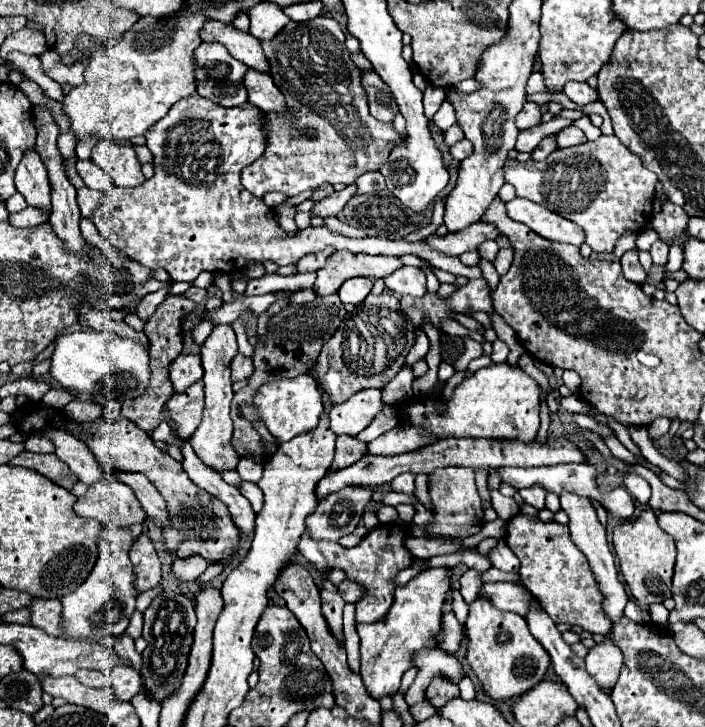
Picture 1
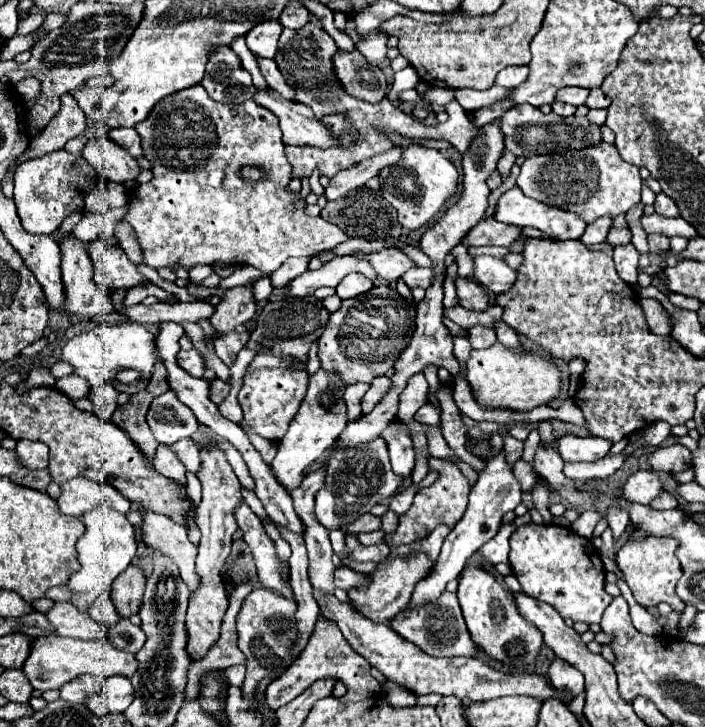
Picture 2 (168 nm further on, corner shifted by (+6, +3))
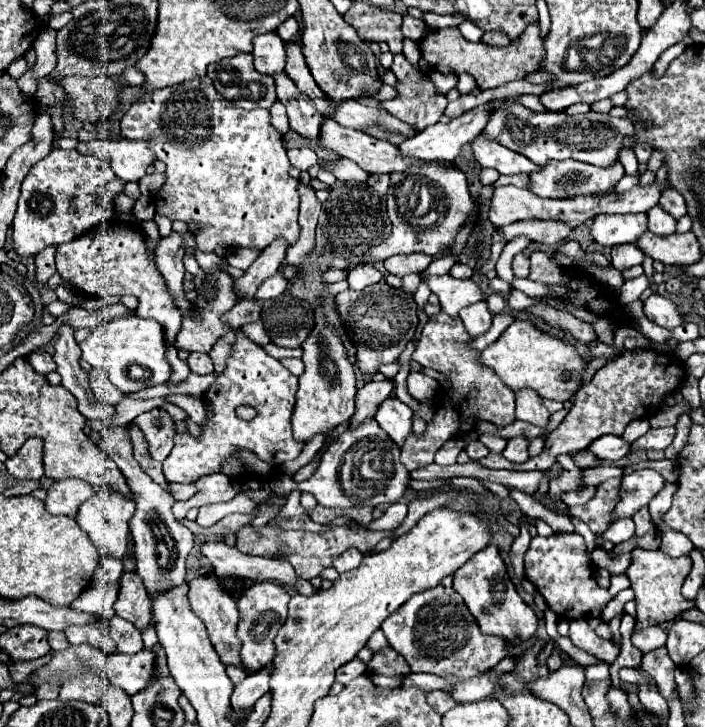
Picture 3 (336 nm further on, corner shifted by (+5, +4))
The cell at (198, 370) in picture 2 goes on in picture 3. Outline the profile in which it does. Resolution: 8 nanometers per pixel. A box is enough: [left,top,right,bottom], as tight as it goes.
[188,353,214,375]

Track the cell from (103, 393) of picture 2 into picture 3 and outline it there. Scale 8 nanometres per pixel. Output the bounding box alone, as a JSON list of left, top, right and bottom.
[90,369,124,407]

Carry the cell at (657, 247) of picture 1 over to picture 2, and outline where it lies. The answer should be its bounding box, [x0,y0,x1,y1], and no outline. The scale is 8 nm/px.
[649,234,669,254]

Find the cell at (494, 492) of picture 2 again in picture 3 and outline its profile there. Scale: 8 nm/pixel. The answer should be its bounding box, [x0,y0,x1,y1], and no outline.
[500,437,528,463]

